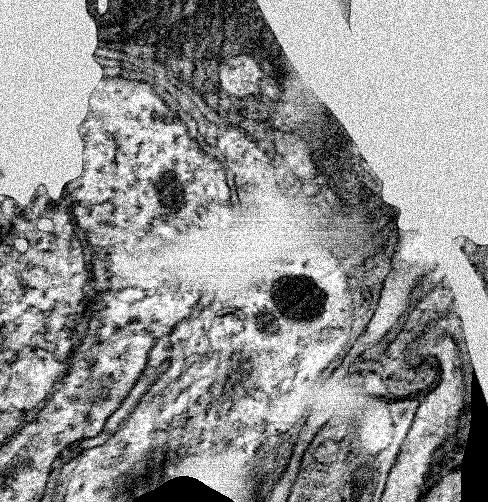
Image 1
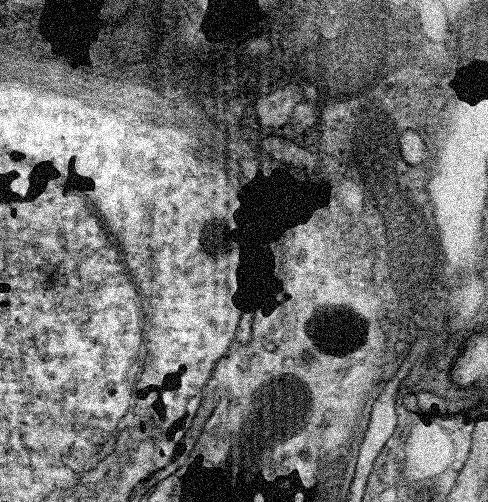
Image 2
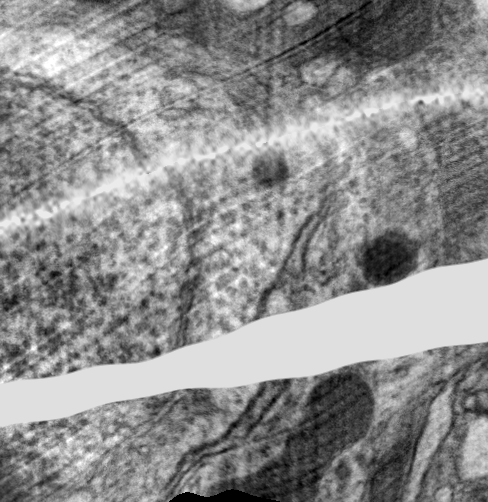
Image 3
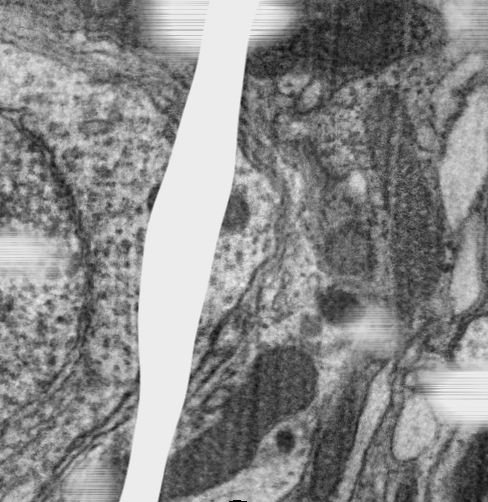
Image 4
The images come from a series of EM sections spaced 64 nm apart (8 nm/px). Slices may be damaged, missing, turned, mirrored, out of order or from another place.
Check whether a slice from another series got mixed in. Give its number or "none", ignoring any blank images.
none

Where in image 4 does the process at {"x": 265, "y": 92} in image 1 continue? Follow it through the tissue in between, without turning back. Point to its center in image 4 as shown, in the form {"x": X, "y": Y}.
{"x": 309, "y": 100}

